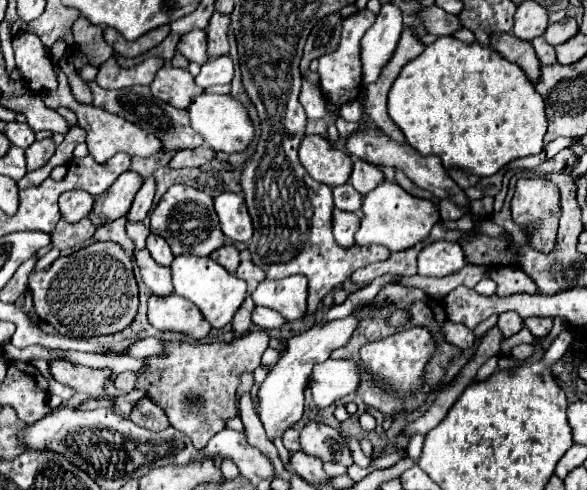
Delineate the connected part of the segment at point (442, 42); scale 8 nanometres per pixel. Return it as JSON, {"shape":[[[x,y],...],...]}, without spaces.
{"shape":[[[440,36],[436,42],[432,42],[430,46],[424,48],[424,52],[414,58],[412,62],[408,62],[402,72],[398,74],[398,78],[394,80],[392,88],[390,88],[390,94],[388,94],[388,114],[390,118],[394,120],[394,124],[402,130],[406,142],[416,148],[420,154],[428,156],[428,154],[436,154],[440,156],[442,164],[446,170],[450,168],[460,168],[460,170],[466,170],[466,172],[472,172],[476,176],[492,176],[496,174],[502,166],[506,166],[508,162],[516,160],[516,158],[522,158],[522,156],[530,156],[530,154],[540,154],[542,148],[544,148],[544,134],[546,134],[546,114],[544,114],[544,100],[542,96],[536,92],[534,84],[524,76],[524,72],[516,66],[516,64],[510,64],[508,60],[504,60],[498,52],[494,52],[492,48],[488,46],[482,46],[478,42],[472,42],[472,44],[466,44],[466,42],[460,42],[456,38],[450,38],[450,36]]]}

